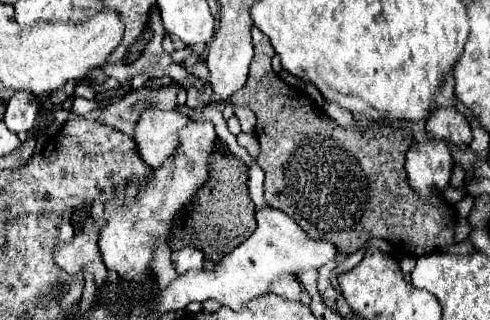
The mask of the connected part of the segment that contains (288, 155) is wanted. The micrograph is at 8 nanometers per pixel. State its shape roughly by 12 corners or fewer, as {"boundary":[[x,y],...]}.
{"boundary":[[271,69],[245,87],[265,199],[349,255],[451,227],[405,173],[411,129],[341,127]]}

